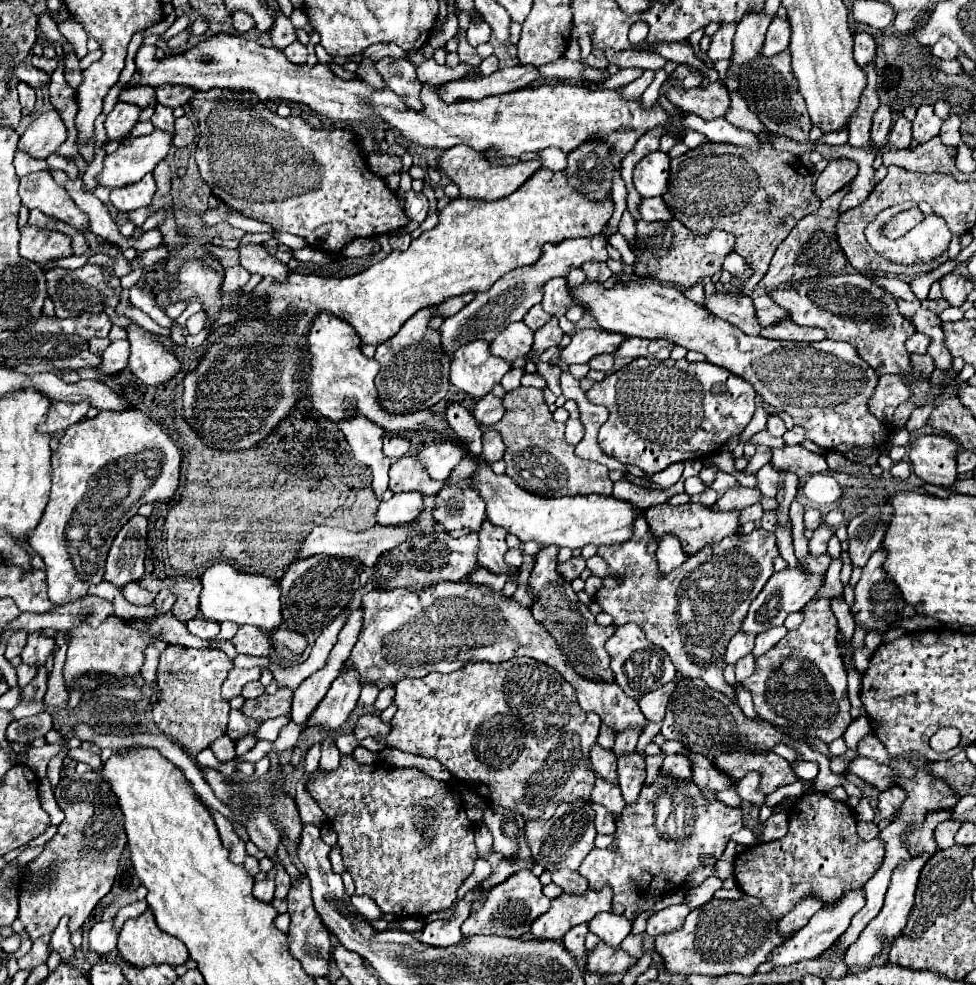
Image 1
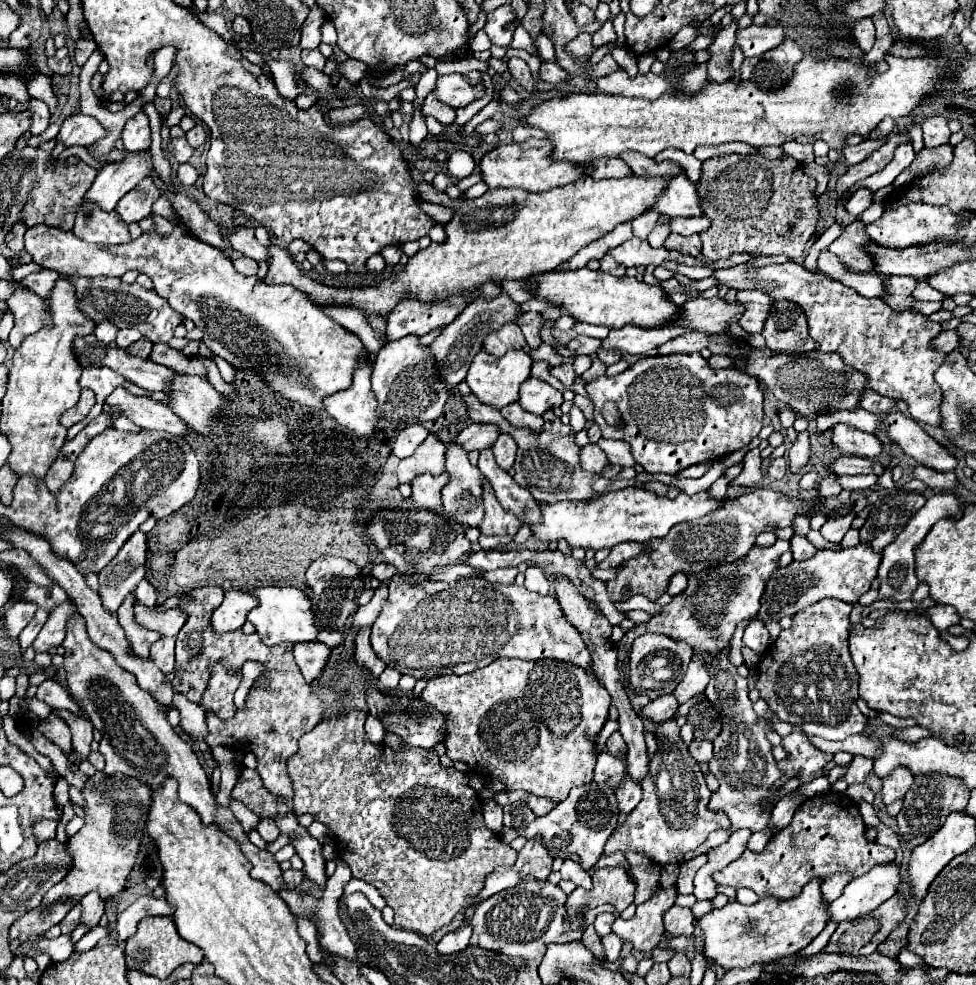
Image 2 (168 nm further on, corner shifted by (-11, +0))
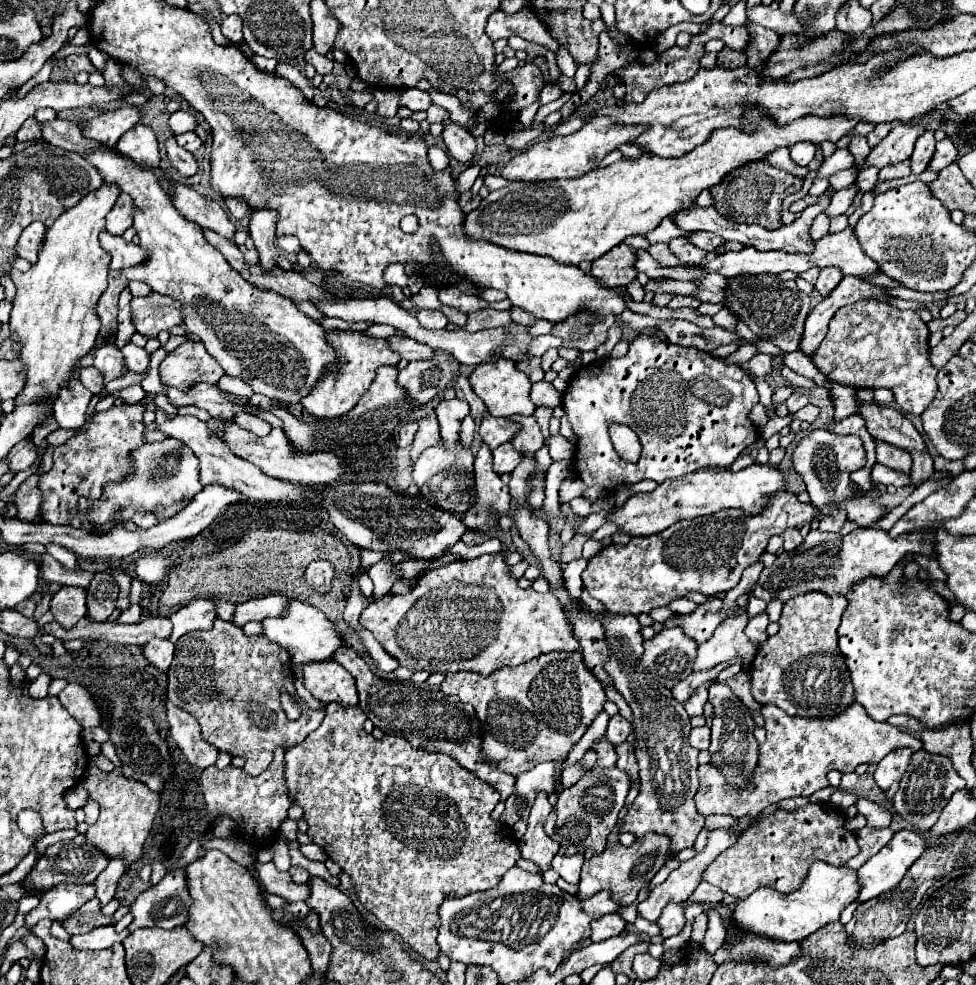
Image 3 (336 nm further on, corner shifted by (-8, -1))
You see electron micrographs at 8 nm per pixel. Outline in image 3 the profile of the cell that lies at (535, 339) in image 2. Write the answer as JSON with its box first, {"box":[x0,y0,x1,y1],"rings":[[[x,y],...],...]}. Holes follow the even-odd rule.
{"box":[464,310,512,332],"rings":[[[476,310],[468,316],[468,322],[464,328],[468,328],[470,332],[482,330],[482,328],[494,328],[494,326],[504,326],[506,322],[512,322],[510,312],[508,310]]]}

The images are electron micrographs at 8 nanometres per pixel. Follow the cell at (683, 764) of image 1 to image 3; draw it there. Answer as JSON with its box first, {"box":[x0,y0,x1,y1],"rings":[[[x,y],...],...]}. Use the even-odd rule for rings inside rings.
{"box":[688,726,710,750],"rings":[[[708,726],[692,728],[688,740],[690,740],[690,746],[694,746],[696,750],[708,750],[708,746],[710,746],[710,728]]]}

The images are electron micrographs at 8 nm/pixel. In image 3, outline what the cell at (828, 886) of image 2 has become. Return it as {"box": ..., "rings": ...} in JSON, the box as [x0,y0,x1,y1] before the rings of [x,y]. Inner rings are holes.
{"box":[846,826,894,868],"rings":[[[864,826],[858,834],[856,834],[856,840],[858,840],[858,846],[860,846],[860,854],[854,856],[846,868],[860,868],[870,856],[874,856],[886,842],[890,842],[890,838],[894,836],[894,832],[890,828],[870,828],[870,826]]]}

